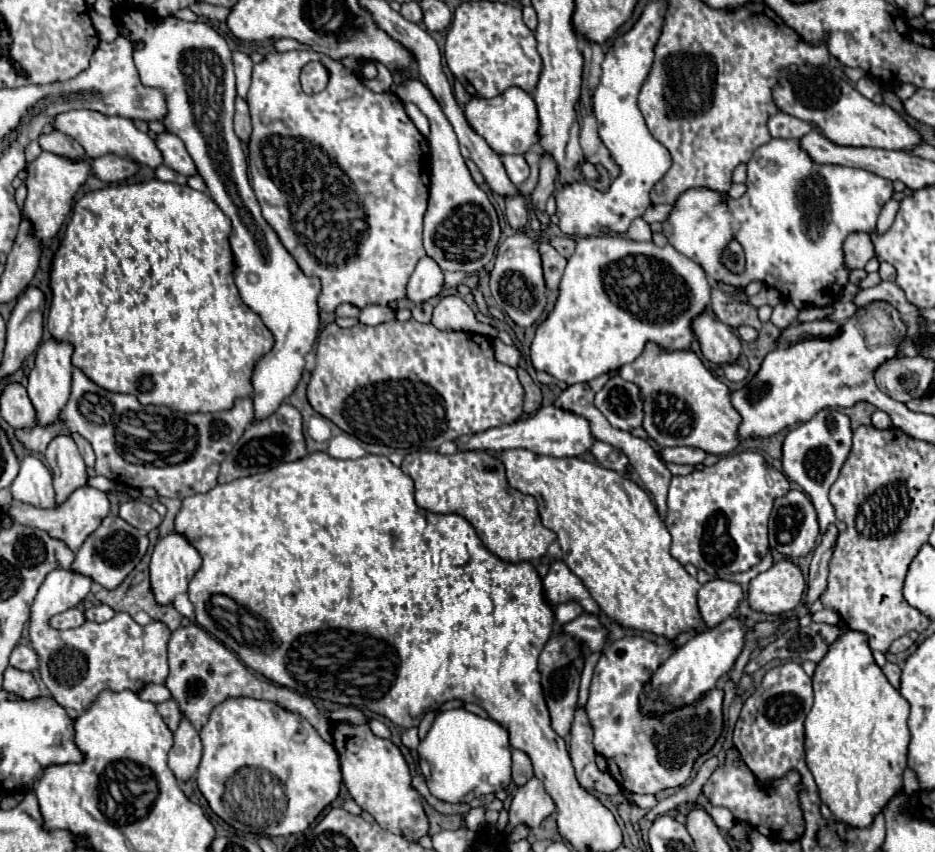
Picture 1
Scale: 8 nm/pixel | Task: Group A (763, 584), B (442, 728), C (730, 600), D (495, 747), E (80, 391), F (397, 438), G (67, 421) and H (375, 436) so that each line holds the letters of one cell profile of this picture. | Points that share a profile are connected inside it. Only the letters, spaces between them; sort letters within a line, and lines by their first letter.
A
B D
C
E G
F H

